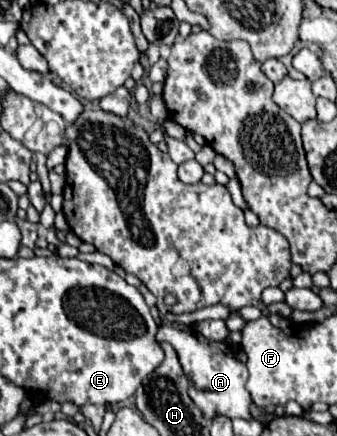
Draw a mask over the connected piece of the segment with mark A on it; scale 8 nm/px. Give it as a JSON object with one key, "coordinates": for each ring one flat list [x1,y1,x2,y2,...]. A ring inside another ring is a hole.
{"coordinates":[[168,324,158,328,156,340,168,342,176,350,180,364,184,368,184,374,192,386,192,390,188,394,196,402,196,406,204,412,206,418,214,418,216,414,224,414,228,418,252,420,252,416,250,416,252,398,246,390,248,370,246,370,246,364,242,364,228,346,224,346,220,342,206,340,198,332,184,332,184,330,178,330,178,328,168,326]]}

